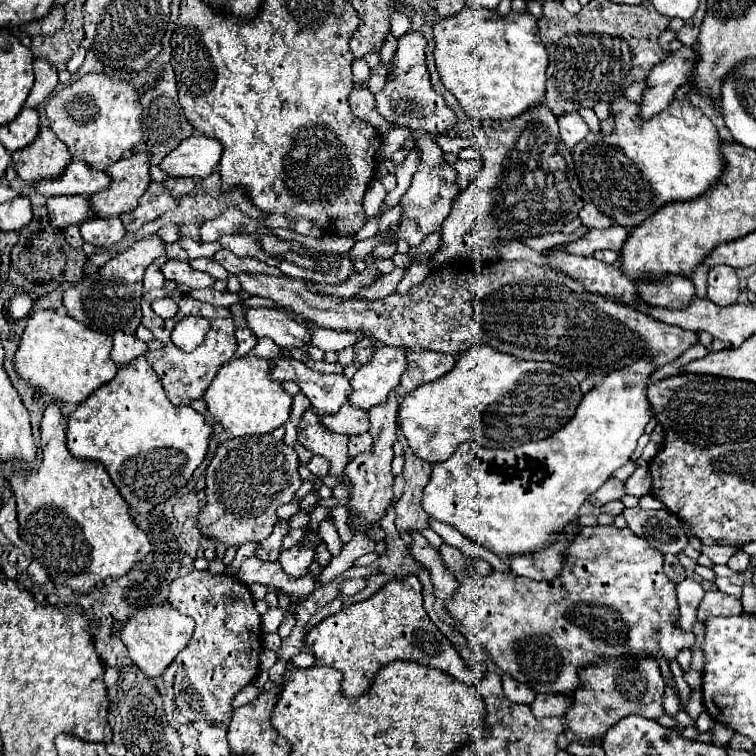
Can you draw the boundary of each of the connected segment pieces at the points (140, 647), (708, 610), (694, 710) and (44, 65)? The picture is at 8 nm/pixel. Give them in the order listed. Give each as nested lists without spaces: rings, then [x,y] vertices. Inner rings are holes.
[[[151,606],[135,612],[121,630],[121,640],[129,650],[133,664],[149,678],[157,678],[165,668],[177,658],[177,654],[187,646],[193,632],[193,620],[179,614],[171,606]]]
[[[713,590],[713,592],[705,592],[705,598],[697,608],[697,620],[705,622],[711,616],[733,616],[741,612],[743,612],[743,606],[737,598],[727,596],[719,590]]]
[[[695,688],[691,690],[691,696],[689,696],[689,702],[687,702],[687,714],[697,720],[697,716],[705,710],[705,704],[703,704],[703,692],[701,688]]]
[[[43,58],[35,60],[33,72],[35,72],[35,84],[25,102],[27,108],[39,108],[45,102],[45,98],[53,92],[53,88],[57,86],[57,68],[51,62],[45,62]]]

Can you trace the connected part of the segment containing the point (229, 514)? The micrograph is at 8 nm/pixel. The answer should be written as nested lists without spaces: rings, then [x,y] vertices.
[[[271,434],[231,438],[223,442],[207,468],[207,502],[199,514],[203,536],[221,540],[227,546],[249,540],[265,540],[277,524],[275,510],[293,500],[301,488],[299,456],[285,442],[277,442]]]

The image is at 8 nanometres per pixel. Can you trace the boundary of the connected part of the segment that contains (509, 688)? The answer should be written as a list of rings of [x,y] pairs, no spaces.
[[[503,674],[503,692],[511,702],[517,704],[529,704],[535,698],[535,692],[529,690],[529,686],[513,680],[509,674]]]

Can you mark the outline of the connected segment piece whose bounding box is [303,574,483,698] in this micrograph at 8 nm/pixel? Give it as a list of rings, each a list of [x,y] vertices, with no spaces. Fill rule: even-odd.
[[[413,574],[403,580],[391,580],[369,600],[351,604],[325,618],[305,634],[303,644],[315,656],[317,664],[333,666],[343,672],[343,694],[349,698],[363,694],[375,672],[393,660],[419,662],[443,670],[465,684],[477,684],[483,678],[481,672],[465,666],[451,642],[429,620],[423,608],[421,582]]]

